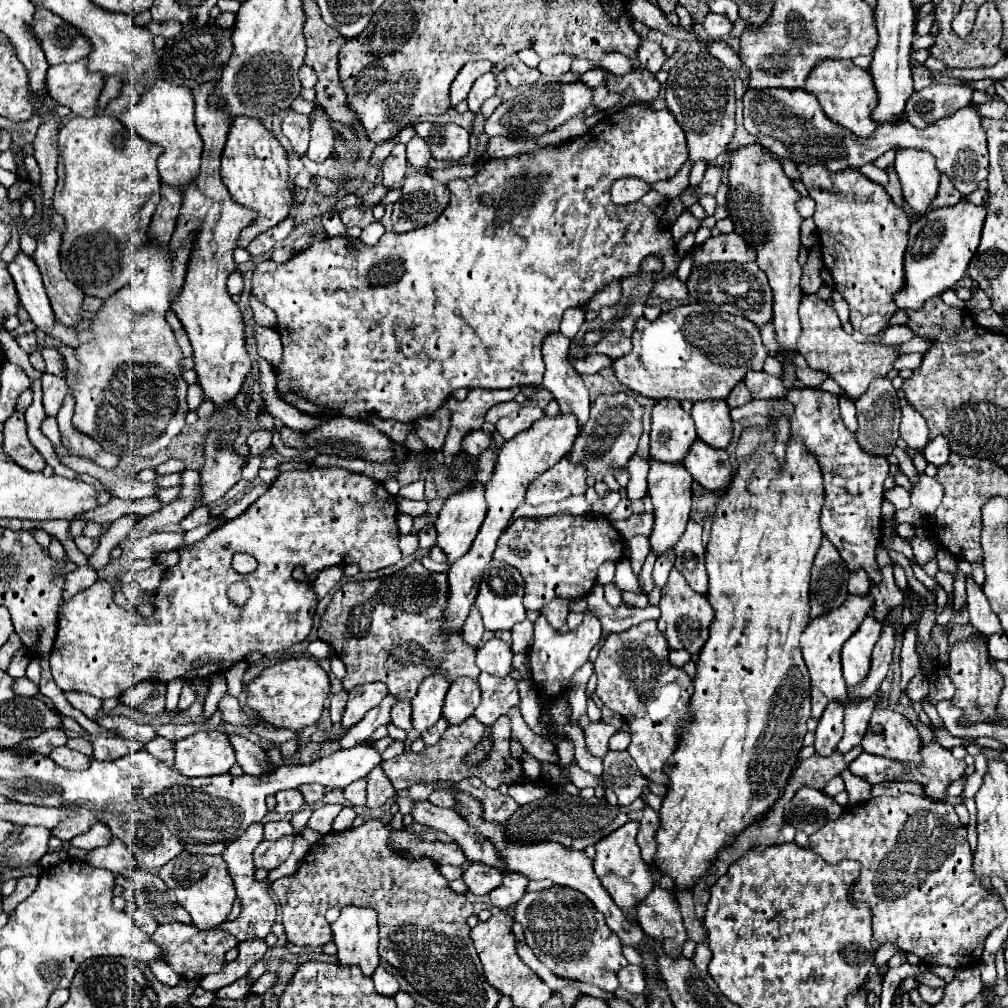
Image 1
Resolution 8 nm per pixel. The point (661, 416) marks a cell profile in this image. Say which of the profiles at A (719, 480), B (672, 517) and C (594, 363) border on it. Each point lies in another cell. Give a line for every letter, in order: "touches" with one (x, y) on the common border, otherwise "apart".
A: touches (687, 450)
B: touches (665, 461)
C: apart

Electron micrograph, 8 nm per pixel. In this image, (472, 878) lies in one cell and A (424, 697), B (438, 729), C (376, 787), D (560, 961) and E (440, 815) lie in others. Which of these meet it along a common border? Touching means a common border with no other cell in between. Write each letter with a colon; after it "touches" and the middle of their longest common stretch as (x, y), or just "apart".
A: apart
B: apart
C: apart
D: apart
E: touches (488, 865)

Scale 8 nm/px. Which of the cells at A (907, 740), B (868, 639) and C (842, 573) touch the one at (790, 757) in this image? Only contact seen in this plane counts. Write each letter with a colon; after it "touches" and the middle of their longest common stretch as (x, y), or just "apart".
A: apart
B: apart
C: touches (810, 579)

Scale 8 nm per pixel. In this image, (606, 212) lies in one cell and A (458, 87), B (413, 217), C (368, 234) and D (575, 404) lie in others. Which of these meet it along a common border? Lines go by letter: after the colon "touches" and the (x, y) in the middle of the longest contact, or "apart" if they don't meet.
A: apart
B: touches (429, 224)
C: touches (371, 244)
D: touches (542, 354)

